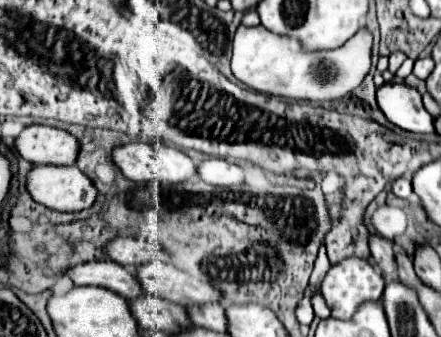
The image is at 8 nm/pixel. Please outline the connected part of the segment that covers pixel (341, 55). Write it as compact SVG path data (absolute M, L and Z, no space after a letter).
M240 26L234 36L232 74L252 90L290 100L338 100L358 88L372 64L372 34L362 26L346 44L334 50L306 52L298 40L268 32L264 26Z

